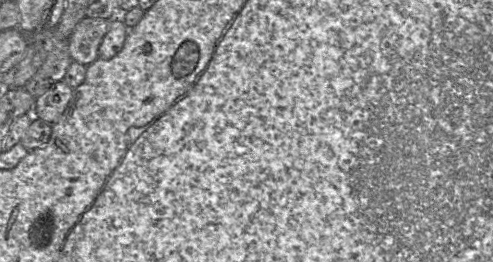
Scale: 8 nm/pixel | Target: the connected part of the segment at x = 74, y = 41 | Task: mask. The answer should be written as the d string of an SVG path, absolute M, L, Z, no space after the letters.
M84 17L69 37L69 53L72 61L85 66L99 57L99 47L109 28L109 21Z

